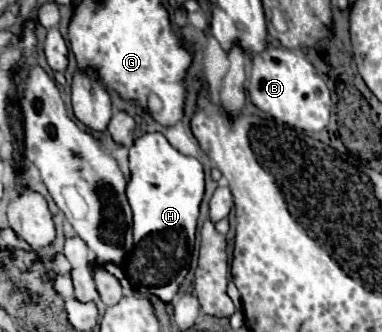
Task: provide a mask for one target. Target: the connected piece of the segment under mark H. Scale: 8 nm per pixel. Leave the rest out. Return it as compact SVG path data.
M147 132L135 140L135 144L129 150L129 166L131 180L127 184L127 198L133 208L133 250L123 262L105 264L105 268L119 282L127 282L133 290L147 292L159 298L161 302L169 304L179 292L191 262L199 204L203 200L203 166L197 158L183 156L181 152L177 152L159 132Z

